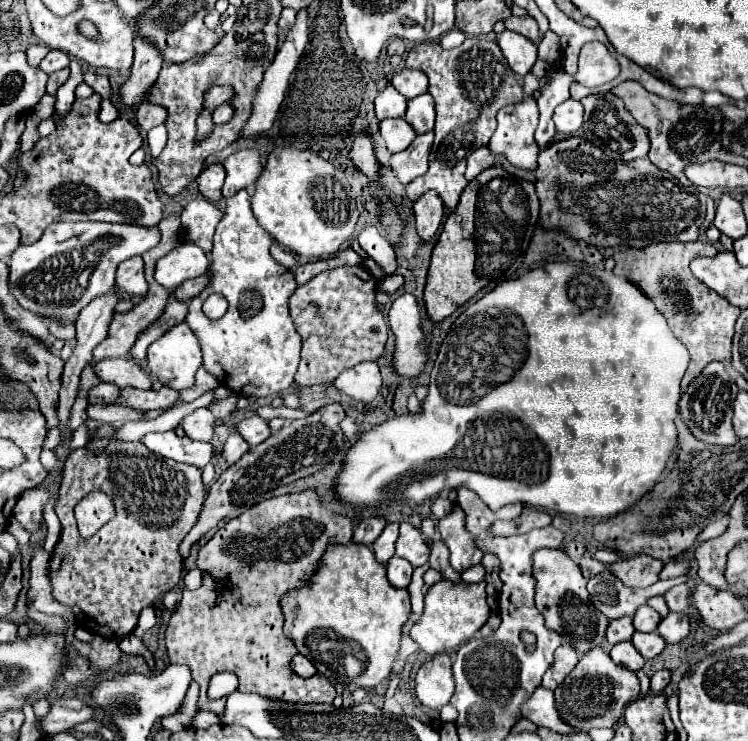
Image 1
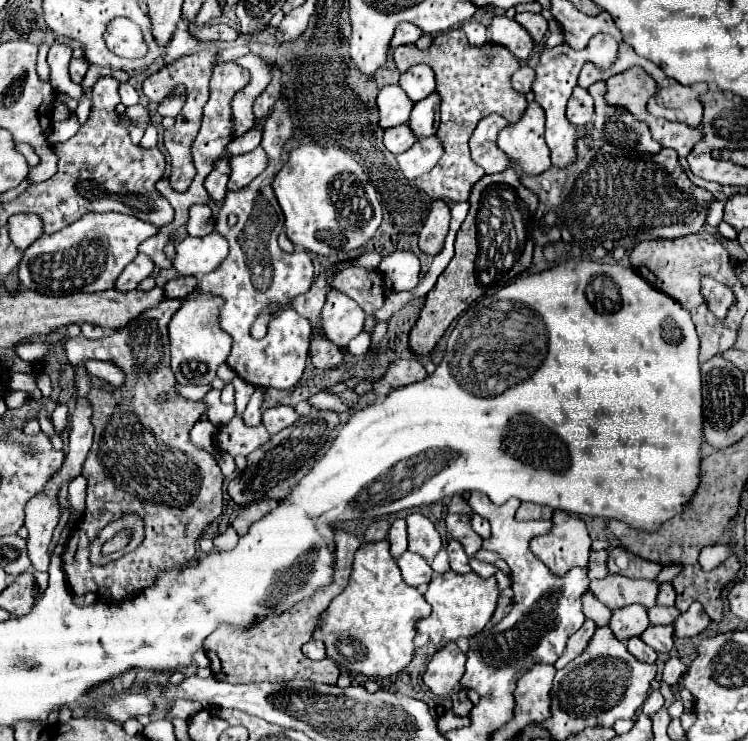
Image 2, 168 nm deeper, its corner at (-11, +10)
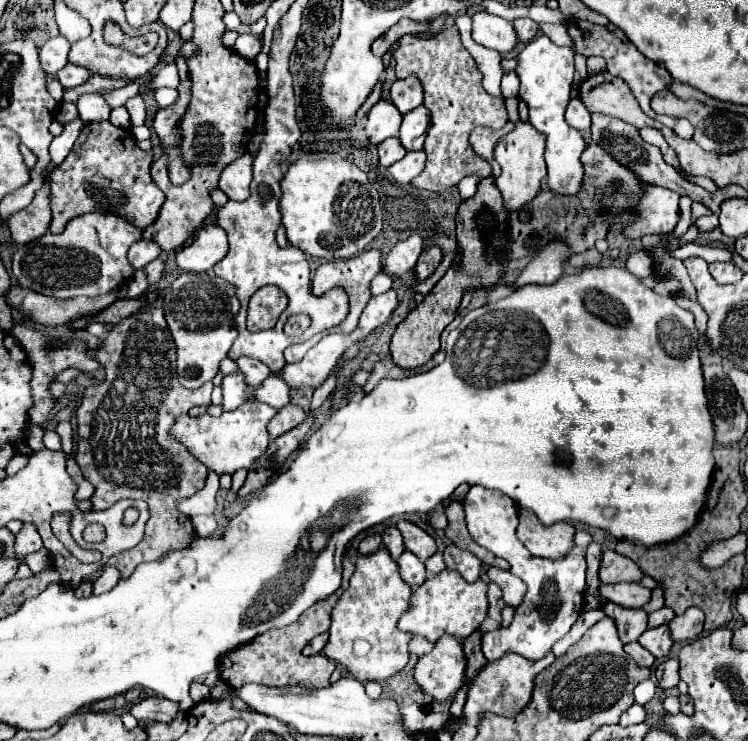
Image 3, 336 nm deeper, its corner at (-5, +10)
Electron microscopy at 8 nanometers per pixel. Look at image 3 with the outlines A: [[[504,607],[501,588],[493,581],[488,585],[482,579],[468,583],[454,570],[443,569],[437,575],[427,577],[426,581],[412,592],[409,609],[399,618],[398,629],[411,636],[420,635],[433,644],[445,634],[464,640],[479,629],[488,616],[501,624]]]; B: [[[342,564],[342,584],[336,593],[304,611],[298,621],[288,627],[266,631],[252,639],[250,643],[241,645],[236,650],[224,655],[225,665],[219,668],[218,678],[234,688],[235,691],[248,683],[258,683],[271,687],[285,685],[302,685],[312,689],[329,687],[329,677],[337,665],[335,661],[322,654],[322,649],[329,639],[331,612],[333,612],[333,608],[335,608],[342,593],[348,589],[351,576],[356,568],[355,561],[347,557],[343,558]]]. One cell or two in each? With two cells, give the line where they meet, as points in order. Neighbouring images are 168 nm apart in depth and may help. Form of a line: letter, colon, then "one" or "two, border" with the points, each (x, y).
A: two, border (488, 585), (486, 589), (488, 615)
B: two, border (327, 632), (320, 632), (314, 636), (301, 650), (305, 655), (321, 654)

